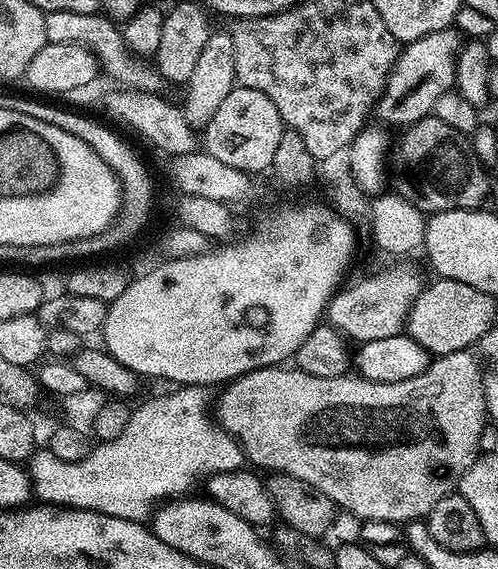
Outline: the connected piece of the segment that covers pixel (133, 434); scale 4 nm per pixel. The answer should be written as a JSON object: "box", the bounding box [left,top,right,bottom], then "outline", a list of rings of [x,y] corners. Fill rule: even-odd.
{"box":[29,385,245,523],"outline":[[[184,385],[172,390],[172,393],[163,393],[148,401],[140,400],[140,405],[136,404],[129,415],[129,427],[121,431],[117,439],[98,442],[91,453],[77,463],[65,463],[65,459],[57,459],[50,448],[40,448],[29,462],[34,496],[48,505],[97,511],[101,515],[143,523],[155,513],[160,503],[190,494],[194,485],[202,481],[204,484],[218,473],[236,473],[238,469],[244,468],[245,458],[241,446],[225,432],[222,425],[204,414],[208,390],[201,385]]]}

